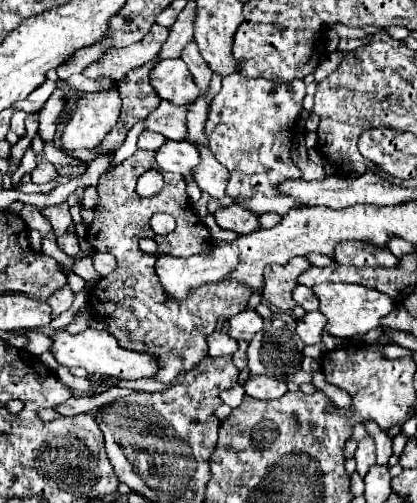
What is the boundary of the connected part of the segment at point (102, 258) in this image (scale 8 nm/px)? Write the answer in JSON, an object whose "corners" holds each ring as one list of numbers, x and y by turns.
{"corners":[[94,251,90,257,92,257,92,265,94,265,94,269,96,269,96,271,98,271,102,277,110,275,110,273,114,271,114,267,116,267,114,257,112,257,112,255,108,255,108,253]]}

